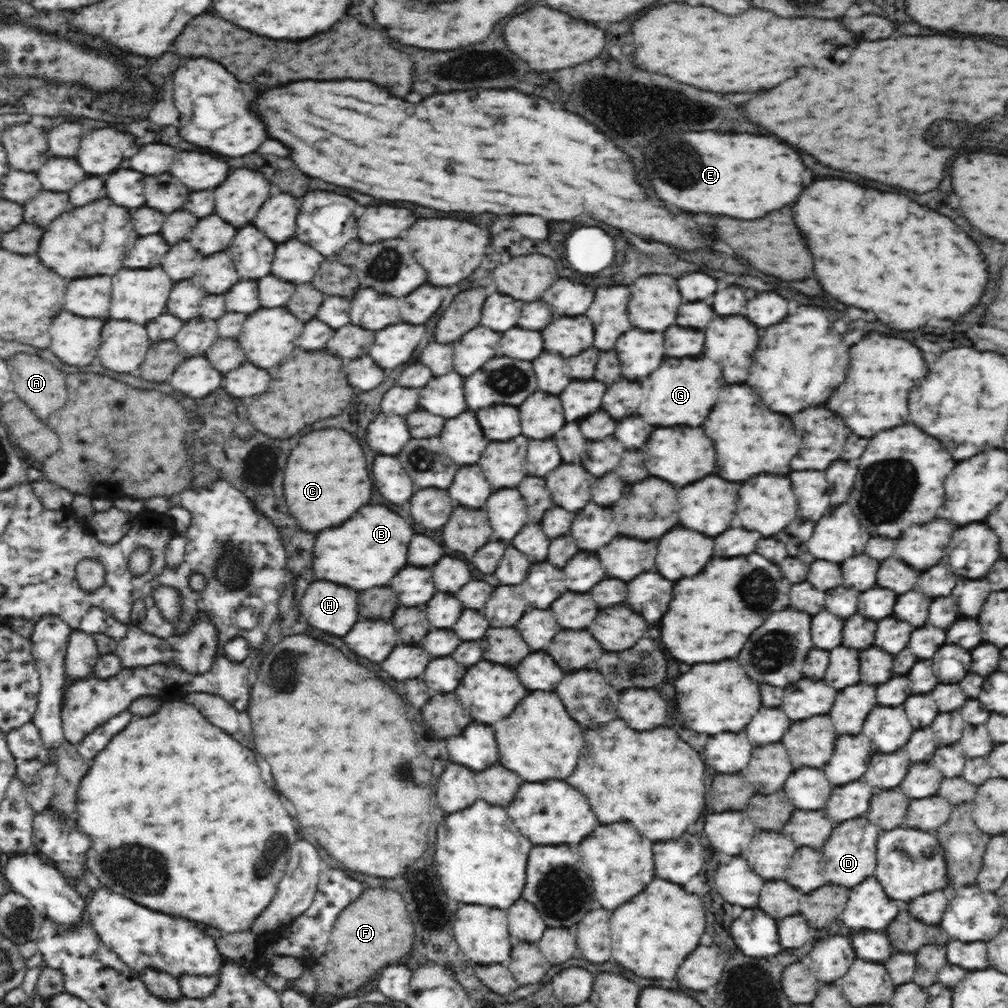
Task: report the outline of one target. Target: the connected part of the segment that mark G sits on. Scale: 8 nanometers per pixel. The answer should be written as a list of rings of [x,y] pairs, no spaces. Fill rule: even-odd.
[[[698,356],[698,358],[682,358],[682,360],[666,358],[656,372],[640,380],[640,386],[646,394],[646,400],[640,404],[638,414],[648,424],[654,426],[686,424],[694,428],[708,418],[726,382],[722,378],[722,368],[714,360],[706,356]]]

